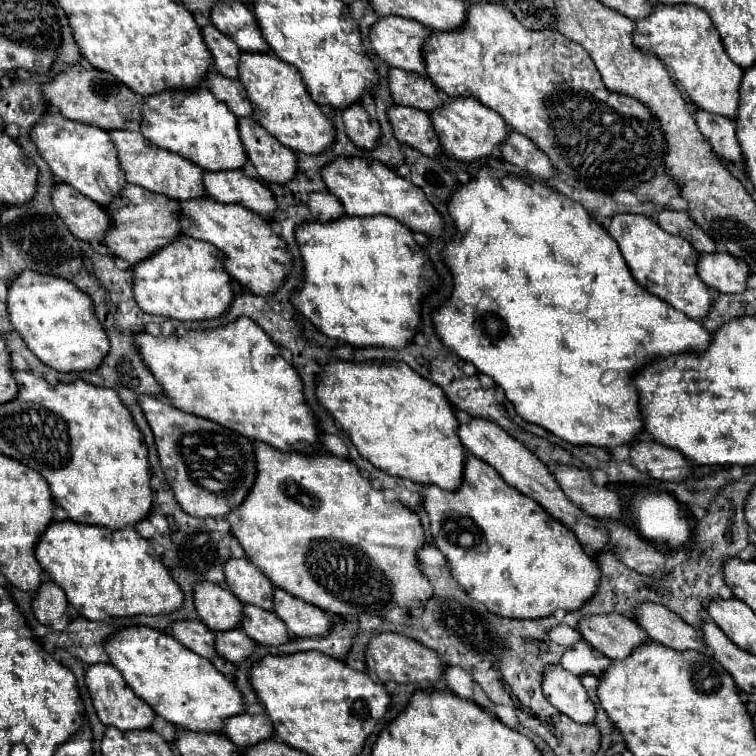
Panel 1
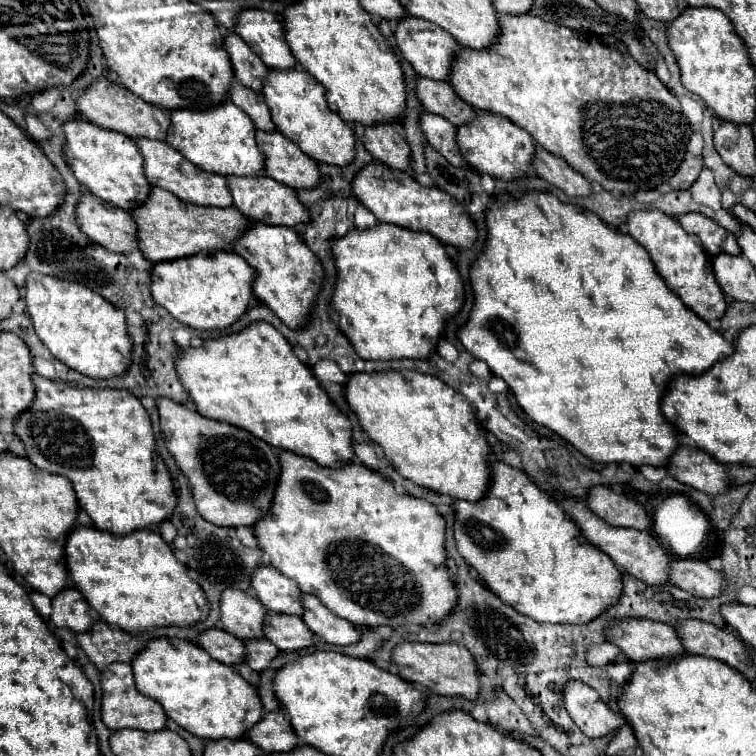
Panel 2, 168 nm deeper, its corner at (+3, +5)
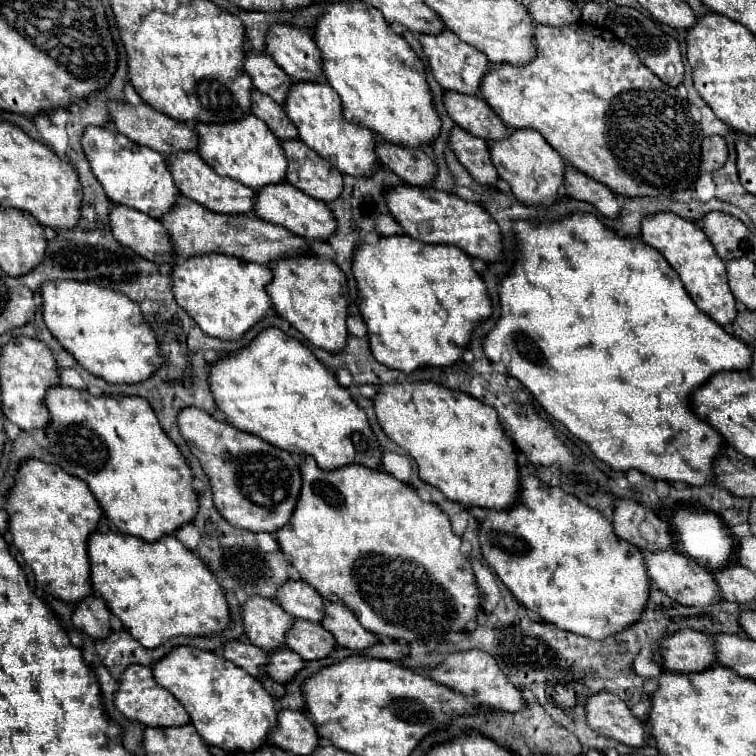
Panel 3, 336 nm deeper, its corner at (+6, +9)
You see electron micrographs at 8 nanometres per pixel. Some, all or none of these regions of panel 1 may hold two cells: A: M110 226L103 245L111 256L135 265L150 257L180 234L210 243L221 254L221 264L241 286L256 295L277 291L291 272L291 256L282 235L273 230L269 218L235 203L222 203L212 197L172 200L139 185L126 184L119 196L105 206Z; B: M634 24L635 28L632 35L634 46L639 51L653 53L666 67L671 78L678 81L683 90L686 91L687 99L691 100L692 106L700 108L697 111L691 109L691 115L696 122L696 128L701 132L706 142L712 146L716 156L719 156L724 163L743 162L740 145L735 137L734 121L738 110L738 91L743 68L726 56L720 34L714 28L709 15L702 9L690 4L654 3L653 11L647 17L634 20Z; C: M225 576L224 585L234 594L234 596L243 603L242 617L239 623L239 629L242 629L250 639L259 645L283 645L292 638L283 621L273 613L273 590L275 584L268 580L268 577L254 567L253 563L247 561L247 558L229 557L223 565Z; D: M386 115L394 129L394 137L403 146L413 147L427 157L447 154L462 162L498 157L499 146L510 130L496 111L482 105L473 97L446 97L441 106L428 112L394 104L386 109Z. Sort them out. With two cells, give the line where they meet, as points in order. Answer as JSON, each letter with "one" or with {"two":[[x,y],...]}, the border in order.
{"A":{"two":[[175,200],[174,202],[178,207],[177,223],[181,233]]},"B":{"two":[[700,109],[717,113],[733,118]]},"C":{"two":[[243,604],[246,602],[270,610]]},"D":{"two":[[427,112],[431,127],[445,153]]}}

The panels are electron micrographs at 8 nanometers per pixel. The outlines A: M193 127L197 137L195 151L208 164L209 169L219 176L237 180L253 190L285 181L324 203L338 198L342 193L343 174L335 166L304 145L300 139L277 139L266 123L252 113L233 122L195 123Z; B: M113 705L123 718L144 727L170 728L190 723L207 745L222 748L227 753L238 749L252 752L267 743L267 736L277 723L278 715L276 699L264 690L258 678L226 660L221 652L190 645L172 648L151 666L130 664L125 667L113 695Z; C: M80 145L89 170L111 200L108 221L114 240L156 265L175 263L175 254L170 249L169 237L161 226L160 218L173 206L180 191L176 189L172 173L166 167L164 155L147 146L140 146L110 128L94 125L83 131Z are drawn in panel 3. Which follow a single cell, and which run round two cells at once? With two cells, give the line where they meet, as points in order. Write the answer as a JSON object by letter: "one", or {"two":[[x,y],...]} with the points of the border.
{"A":{"two":[[279,140],[280,149],[286,160],[285,180]]},"B":{"two":[[151,666],[153,679],[167,689],[183,707],[190,722]]},"C":{"two":[[111,202],[122,203],[159,219]]}}

